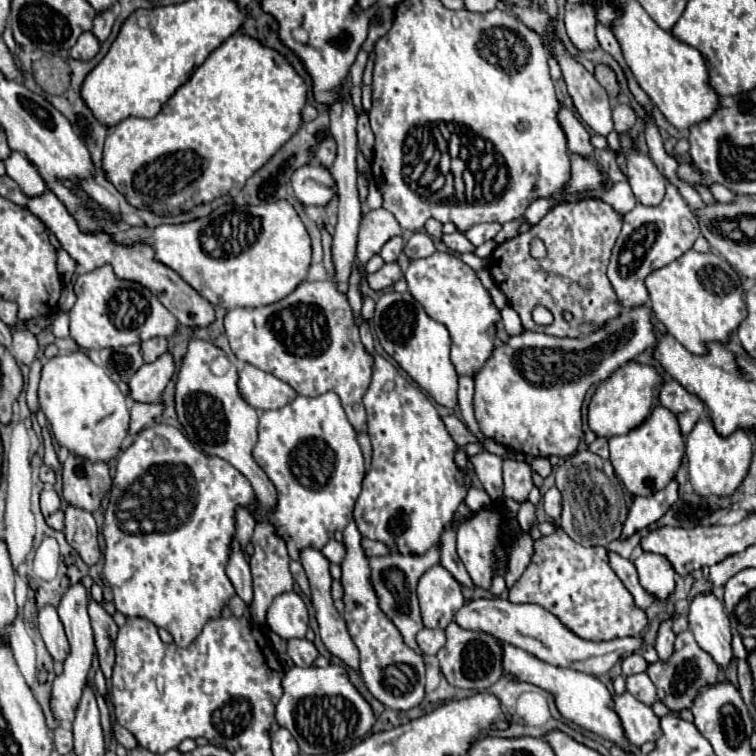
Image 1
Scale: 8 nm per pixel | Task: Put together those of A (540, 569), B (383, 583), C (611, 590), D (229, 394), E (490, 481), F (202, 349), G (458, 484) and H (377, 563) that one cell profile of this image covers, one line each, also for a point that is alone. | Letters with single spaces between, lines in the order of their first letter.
A C
B H
D F
E
G

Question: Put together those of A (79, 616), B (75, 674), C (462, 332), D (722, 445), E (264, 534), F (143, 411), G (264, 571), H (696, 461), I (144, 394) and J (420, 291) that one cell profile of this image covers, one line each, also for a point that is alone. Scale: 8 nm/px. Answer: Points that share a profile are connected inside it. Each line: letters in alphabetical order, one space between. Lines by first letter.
A B
C J
D H
E G
F
I

